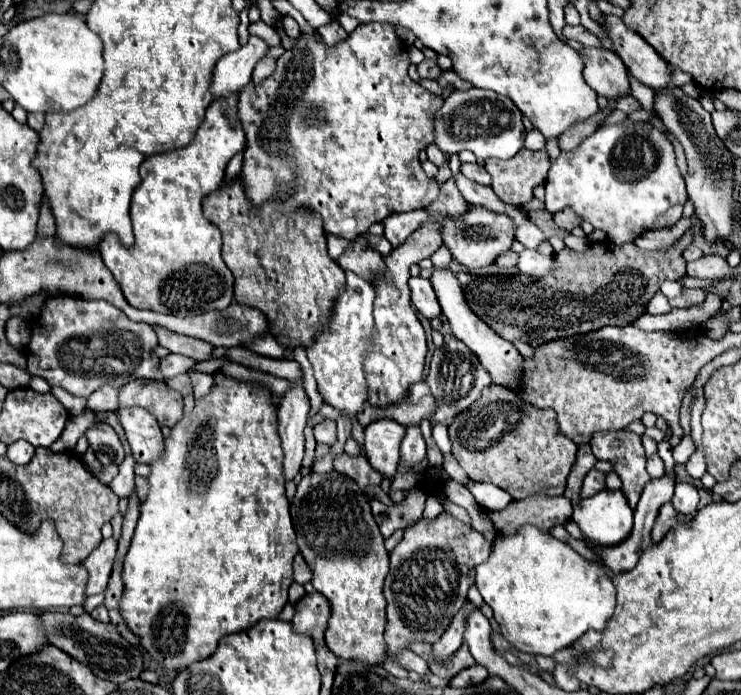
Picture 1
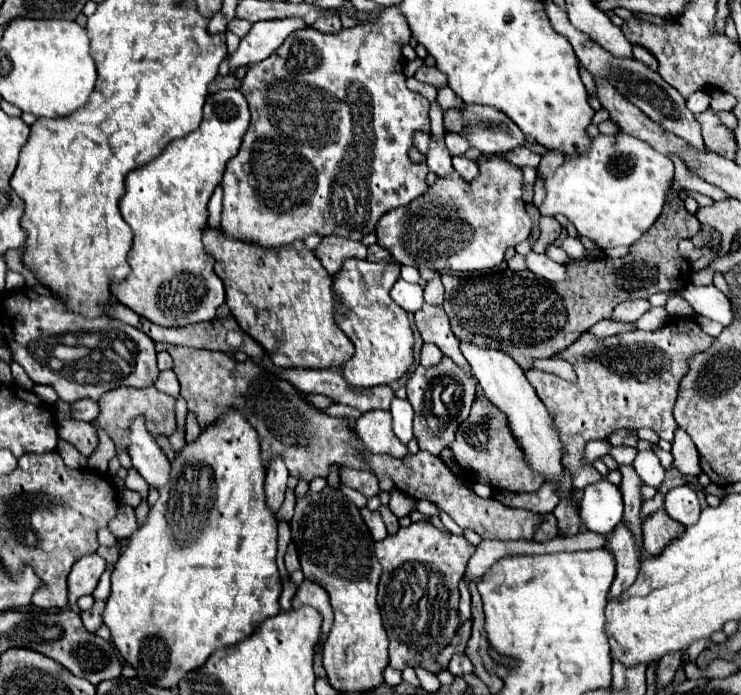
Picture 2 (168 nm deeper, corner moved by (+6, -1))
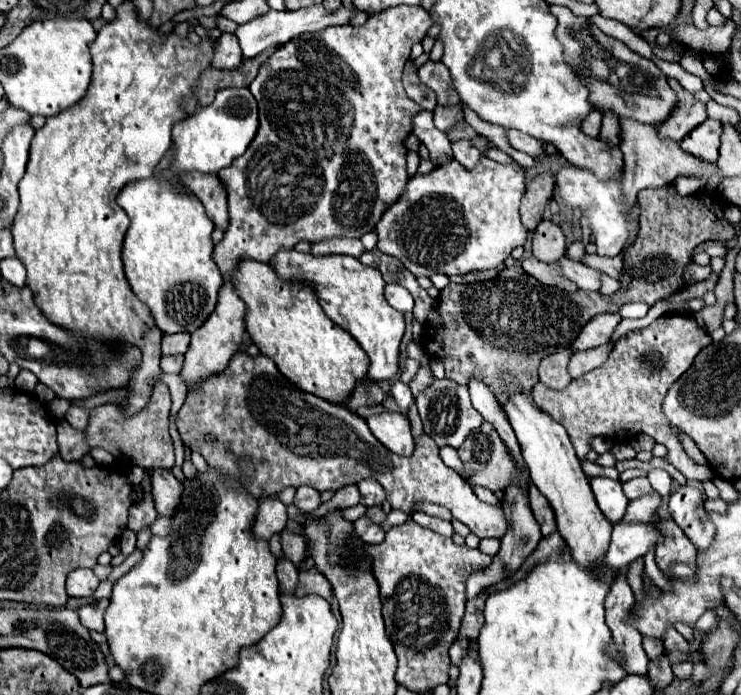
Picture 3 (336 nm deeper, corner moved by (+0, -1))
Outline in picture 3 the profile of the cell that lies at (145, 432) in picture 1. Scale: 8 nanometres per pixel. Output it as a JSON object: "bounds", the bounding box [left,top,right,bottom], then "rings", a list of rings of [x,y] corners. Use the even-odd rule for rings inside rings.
{"bounds":[151,469,183,517],"rings":[[[151,469],[151,485],[153,485],[153,501],[157,513],[171,517],[181,497],[183,489],[181,483],[167,469]]]}

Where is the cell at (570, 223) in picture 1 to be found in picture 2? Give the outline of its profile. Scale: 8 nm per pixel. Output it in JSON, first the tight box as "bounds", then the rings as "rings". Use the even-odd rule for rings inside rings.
{"bounds":[533,217,561,253],"rings":[[[541,217],[539,219],[539,229],[541,229],[541,235],[533,245],[533,251],[545,253],[545,249],[559,237],[561,225],[559,225],[559,221],[555,217]]]}

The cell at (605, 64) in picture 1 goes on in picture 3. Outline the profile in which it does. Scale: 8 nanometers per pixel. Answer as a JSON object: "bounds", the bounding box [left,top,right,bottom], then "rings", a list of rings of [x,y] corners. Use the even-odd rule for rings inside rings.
{"bounds":[619,119,719,199],"rings":[[[619,119],[621,125],[621,151],[625,157],[625,171],[623,171],[623,189],[627,199],[635,199],[637,193],[645,187],[663,187],[673,183],[679,175],[687,177],[699,177],[701,181],[709,181],[715,175],[719,175],[717,163],[709,163],[705,159],[697,159],[695,155],[689,155],[679,141],[673,141],[669,137],[661,137],[657,127],[637,123],[635,119]]]}

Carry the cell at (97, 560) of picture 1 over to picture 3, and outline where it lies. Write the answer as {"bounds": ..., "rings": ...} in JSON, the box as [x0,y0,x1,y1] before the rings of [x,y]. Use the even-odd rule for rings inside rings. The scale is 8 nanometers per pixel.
{"bounds":[67,569,101,597],"rings":[[[75,569],[67,577],[67,593],[69,597],[91,597],[101,579],[93,573],[93,569]]]}

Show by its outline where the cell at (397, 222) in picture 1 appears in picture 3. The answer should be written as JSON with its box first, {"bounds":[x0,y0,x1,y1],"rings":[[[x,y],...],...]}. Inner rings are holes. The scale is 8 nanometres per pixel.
{"bounds":[377,157,529,277],"rings":[[[483,157],[471,171],[463,169],[457,161],[449,161],[443,167],[435,167],[429,175],[417,173],[409,179],[407,189],[399,201],[393,203],[381,217],[381,223],[377,223],[377,249],[397,257],[415,277],[431,277],[433,273],[451,277],[469,271],[495,269],[503,265],[515,247],[525,245],[527,241],[529,231],[525,231],[525,225],[519,217],[519,203],[523,193],[525,171],[517,169],[515,165],[501,165],[487,157]]]}

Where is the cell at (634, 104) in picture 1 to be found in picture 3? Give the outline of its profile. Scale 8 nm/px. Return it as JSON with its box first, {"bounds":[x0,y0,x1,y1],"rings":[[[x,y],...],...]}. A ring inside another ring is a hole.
{"bounds":[583,109,601,139],"rings":[[[593,109],[593,111],[587,115],[587,119],[585,119],[585,123],[583,123],[583,129],[585,129],[591,137],[597,137],[597,139],[599,139],[599,133],[601,133],[601,113],[597,113],[597,109]]]}

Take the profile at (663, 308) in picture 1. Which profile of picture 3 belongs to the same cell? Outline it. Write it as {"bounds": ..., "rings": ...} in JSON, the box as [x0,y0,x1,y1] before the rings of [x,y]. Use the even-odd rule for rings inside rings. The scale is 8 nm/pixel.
{"bounds":[573,313,621,351],"rings":[[[619,313],[597,315],[597,319],[591,319],[583,327],[583,331],[577,337],[577,341],[573,343],[573,347],[577,351],[583,351],[583,349],[593,349],[593,347],[605,345],[611,339],[611,335],[613,335],[615,327],[619,325],[619,321],[621,321],[621,315]]]}

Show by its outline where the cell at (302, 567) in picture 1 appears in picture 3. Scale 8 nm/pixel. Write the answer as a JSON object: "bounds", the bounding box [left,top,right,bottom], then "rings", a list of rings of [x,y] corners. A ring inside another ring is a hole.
{"bounds":[281,531,307,565],"rings":[[[283,531],[281,533],[281,545],[283,545],[283,555],[289,561],[293,561],[295,565],[299,565],[305,559],[307,543],[305,543],[305,537],[303,535],[293,535],[293,533]]]}

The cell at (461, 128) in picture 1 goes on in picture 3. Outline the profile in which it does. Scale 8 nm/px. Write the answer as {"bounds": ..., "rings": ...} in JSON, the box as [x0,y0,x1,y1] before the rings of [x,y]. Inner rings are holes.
{"bounds":[505,129,543,157],"rings":[[[507,129],[505,133],[507,133],[507,141],[509,141],[509,145],[511,145],[513,149],[523,151],[523,153],[527,153],[527,155],[531,155],[531,157],[537,157],[537,155],[543,153],[541,141],[537,141],[535,137],[525,135],[525,133],[517,131],[517,129]]]}

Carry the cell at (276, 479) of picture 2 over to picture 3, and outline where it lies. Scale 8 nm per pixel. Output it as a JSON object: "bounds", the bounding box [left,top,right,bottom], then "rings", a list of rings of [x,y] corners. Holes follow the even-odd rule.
{"bounds":[253,497,287,539],"rings":[[[267,497],[261,501],[253,533],[263,539],[271,539],[273,533],[281,533],[287,523],[287,505],[277,497]]]}

